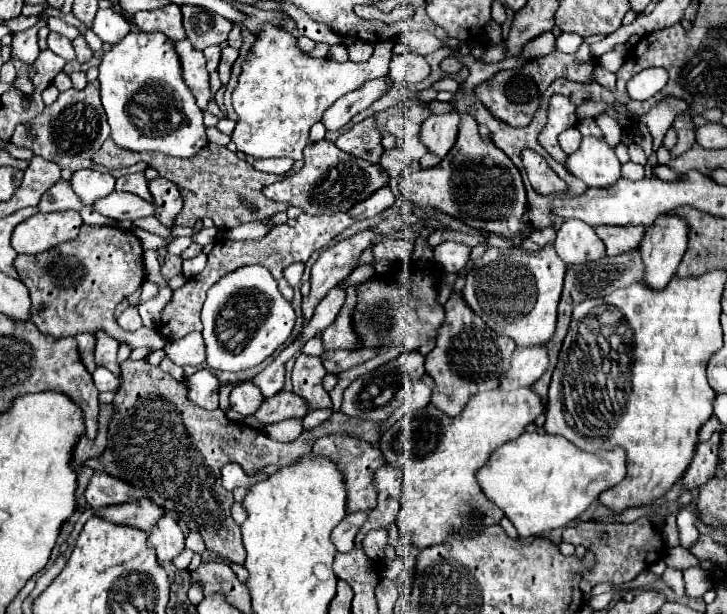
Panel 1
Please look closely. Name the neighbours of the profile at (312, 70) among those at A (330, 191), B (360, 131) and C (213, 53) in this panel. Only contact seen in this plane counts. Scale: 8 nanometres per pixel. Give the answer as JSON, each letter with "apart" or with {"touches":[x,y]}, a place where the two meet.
{"A":{"touches":[302,151]},"B":"apart","C":"apart"}

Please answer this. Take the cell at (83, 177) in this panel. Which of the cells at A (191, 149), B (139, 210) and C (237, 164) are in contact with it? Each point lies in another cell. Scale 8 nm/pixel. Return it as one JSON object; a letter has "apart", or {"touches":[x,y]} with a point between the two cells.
{"A":"apart","B":{"touches":[102,197]},"C":{"touches":[103,169]}}

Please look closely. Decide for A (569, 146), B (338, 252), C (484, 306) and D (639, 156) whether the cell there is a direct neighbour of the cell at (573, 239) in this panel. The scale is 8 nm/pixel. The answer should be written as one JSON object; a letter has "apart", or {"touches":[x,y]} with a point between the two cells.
{"A":"apart","B":"apart","C":{"touches":[558,256]},"D":"apart"}

